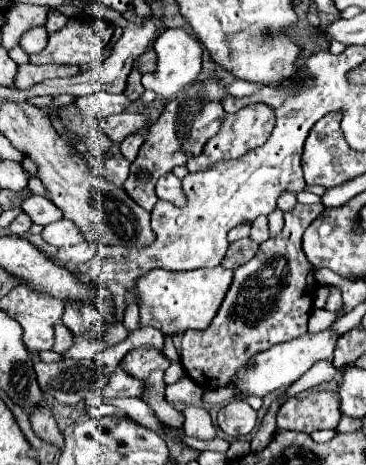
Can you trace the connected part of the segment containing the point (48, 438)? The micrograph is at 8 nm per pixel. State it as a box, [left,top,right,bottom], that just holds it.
[30,406,64,448]

